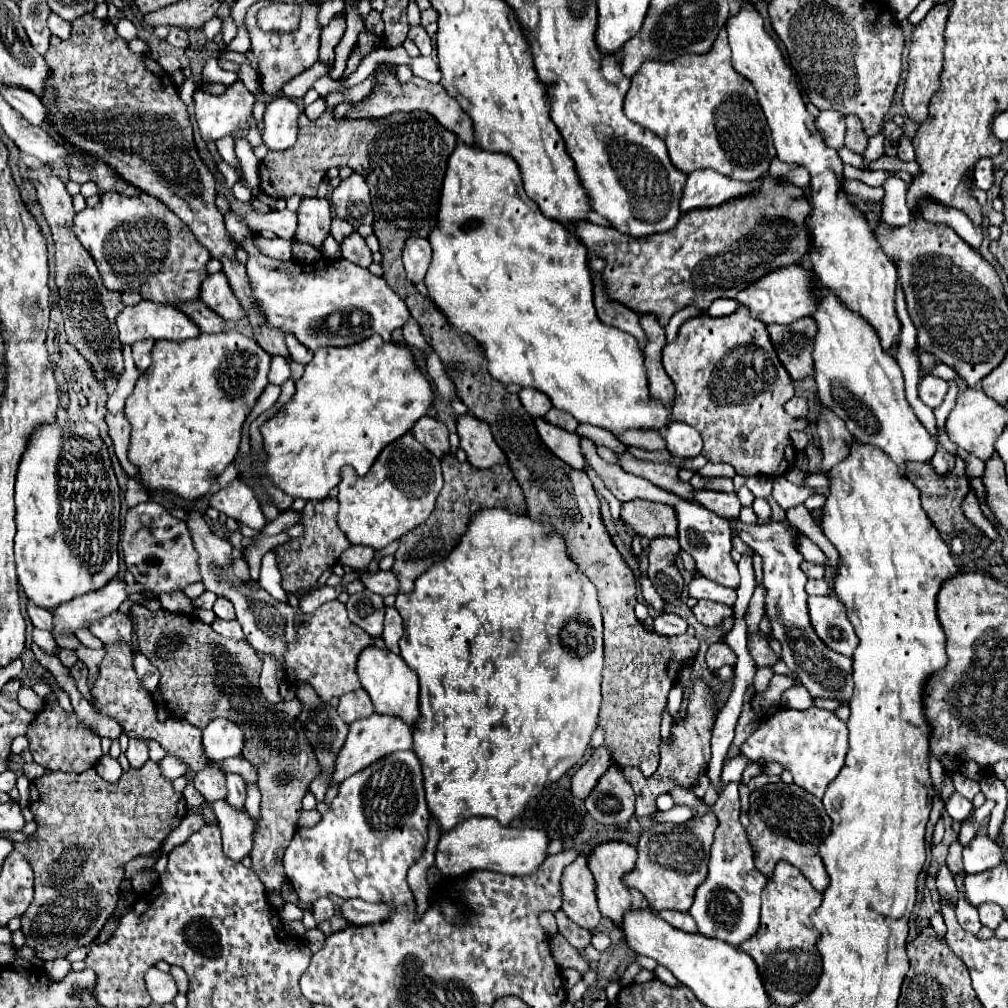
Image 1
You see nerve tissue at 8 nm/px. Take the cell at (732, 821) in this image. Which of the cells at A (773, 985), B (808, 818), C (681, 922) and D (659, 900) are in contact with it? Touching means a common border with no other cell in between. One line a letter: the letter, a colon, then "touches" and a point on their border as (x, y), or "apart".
A: touches (760, 914)
B: touches (753, 857)
C: touches (693, 920)
D: touches (708, 860)

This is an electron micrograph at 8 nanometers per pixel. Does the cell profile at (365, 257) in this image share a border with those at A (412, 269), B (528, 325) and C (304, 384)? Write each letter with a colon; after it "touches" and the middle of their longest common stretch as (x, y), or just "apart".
A: apart
B: apart
C: apart

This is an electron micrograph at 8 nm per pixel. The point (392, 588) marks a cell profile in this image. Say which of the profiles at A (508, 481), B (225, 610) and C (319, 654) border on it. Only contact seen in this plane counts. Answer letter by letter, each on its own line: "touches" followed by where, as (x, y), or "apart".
A: touches (397, 579)
B: apart
C: apart

